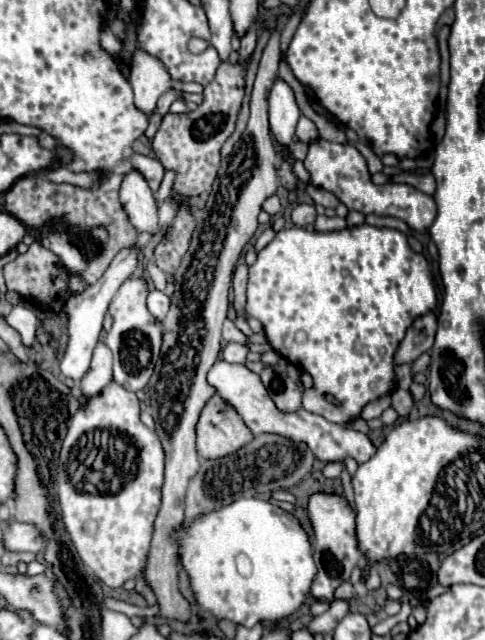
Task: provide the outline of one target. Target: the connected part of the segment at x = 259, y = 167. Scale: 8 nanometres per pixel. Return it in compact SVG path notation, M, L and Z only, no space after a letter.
M278 16L276 28L270 34L270 40L262 52L256 82L250 98L250 118L242 134L242 140L234 146L234 152L222 160L218 170L218 180L212 186L206 208L198 212L196 230L192 234L192 244L182 264L176 272L176 292L172 294L172 306L164 318L166 336L162 342L160 364L156 366L150 384L150 408L152 418L156 420L156 434L162 440L166 452L166 482L162 486L162 508L154 522L154 536L146 564L146 580L152 586L156 600L160 604L160 614L166 618L190 620L190 604L182 598L178 590L178 566L176 566L176 546L168 542L168 534L184 522L184 494L192 474L200 468L200 458L196 452L196 422L208 398L216 394L208 386L206 374L220 360L220 342L222 342L222 322L228 312L228 294L232 286L234 268L242 256L244 246L250 242L258 230L258 214L262 202L276 194L278 176L276 176L276 152L268 128L268 94L278 78L280 64L280 34L288 18Z

